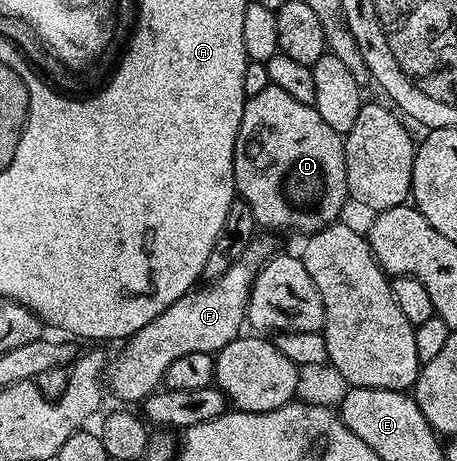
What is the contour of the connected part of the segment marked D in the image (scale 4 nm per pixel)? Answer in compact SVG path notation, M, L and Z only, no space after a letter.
M270 84L265 91L243 102L241 127L235 144L235 192L249 203L256 226L292 229L310 235L340 220L343 204L348 204L343 137L316 111L314 105L297 103L281 87Z

